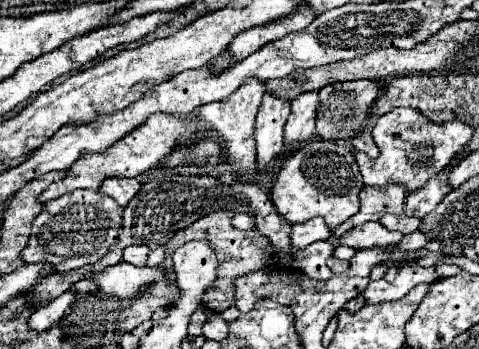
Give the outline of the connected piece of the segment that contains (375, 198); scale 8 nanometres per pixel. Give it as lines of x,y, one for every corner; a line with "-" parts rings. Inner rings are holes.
364,185
360,191
360,211
352,217
346,219
342,225
332,229
334,237
342,237
348,229
362,225
364,221
378,221
380,215
386,213
402,213
404,207
404,193
406,189
402,185
388,185
386,189
374,189

